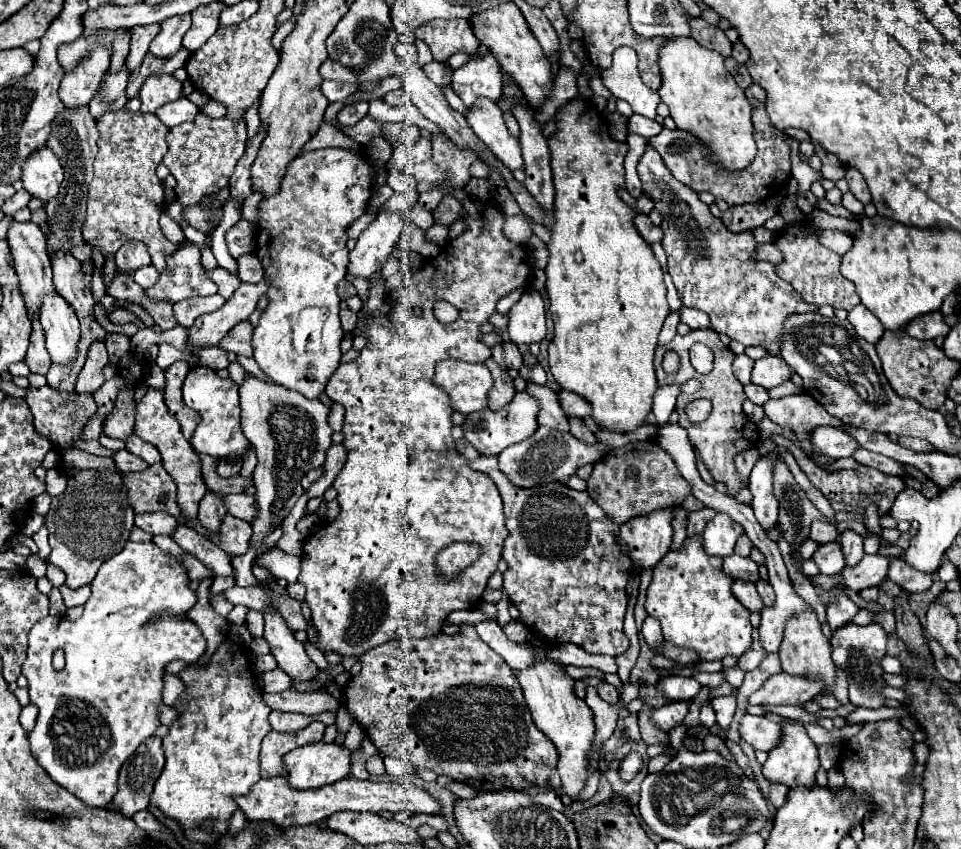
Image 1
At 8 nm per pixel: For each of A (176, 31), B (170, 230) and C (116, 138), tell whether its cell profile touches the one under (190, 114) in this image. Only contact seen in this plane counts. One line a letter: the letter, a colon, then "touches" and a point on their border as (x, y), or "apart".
A: apart
B: apart
C: touches (161, 121)

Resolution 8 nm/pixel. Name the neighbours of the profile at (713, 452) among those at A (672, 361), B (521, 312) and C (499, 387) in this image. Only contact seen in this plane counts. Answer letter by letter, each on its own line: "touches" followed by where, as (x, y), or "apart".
A: touches (679, 359)
B: apart
C: apart

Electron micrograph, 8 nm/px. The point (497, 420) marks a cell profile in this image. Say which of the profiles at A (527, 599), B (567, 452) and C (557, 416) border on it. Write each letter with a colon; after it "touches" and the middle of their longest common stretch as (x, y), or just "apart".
A: touches (489, 454)
B: touches (518, 441)
C: touches (539, 404)

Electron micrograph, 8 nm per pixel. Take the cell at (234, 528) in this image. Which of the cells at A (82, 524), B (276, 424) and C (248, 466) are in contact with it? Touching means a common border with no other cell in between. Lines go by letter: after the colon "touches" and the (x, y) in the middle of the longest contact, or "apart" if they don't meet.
A: apart
B: touches (250, 534)
C: apart

